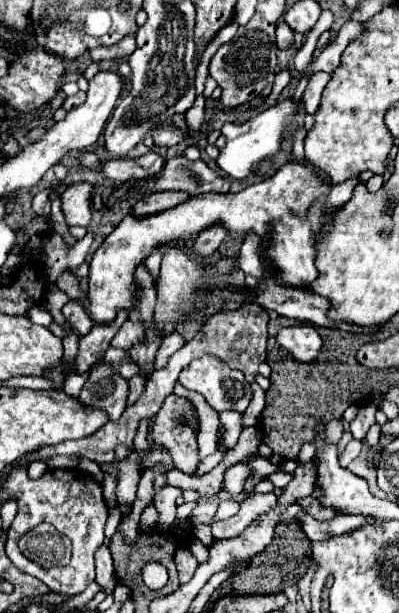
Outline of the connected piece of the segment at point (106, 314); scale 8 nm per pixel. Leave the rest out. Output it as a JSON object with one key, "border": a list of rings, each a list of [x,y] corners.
{"border":[[[300,163],[284,165],[274,177],[250,185],[240,193],[206,193],[190,197],[188,201],[162,211],[158,215],[136,219],[124,217],[122,223],[104,239],[90,261],[90,293],[88,293],[88,315],[94,323],[108,325],[116,319],[118,309],[130,309],[134,305],[134,269],[142,263],[144,257],[150,255],[152,247],[166,245],[170,241],[186,241],[196,237],[204,227],[222,221],[232,237],[246,235],[248,231],[258,233],[264,239],[264,229],[268,225],[274,227],[274,235],[270,237],[268,251],[262,255],[272,267],[276,267],[282,285],[288,287],[304,287],[318,277],[314,267],[314,241],[320,235],[322,215],[326,211],[340,209],[356,187],[358,179],[348,179],[340,185],[322,183],[312,171],[308,171]]]}

